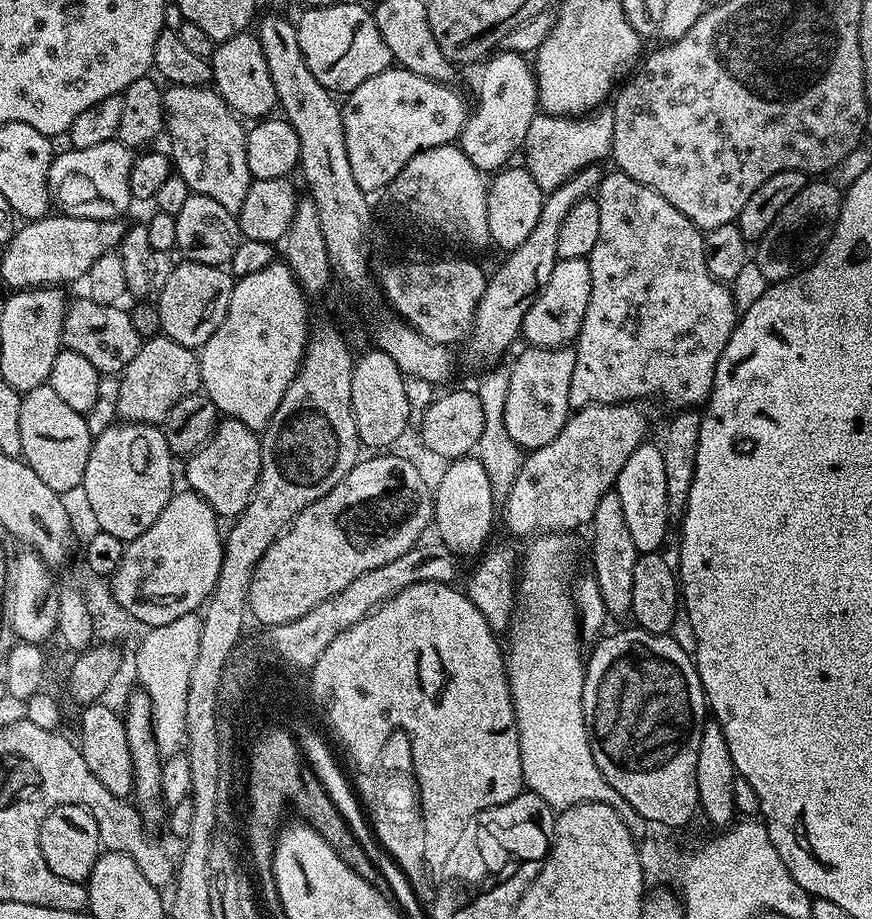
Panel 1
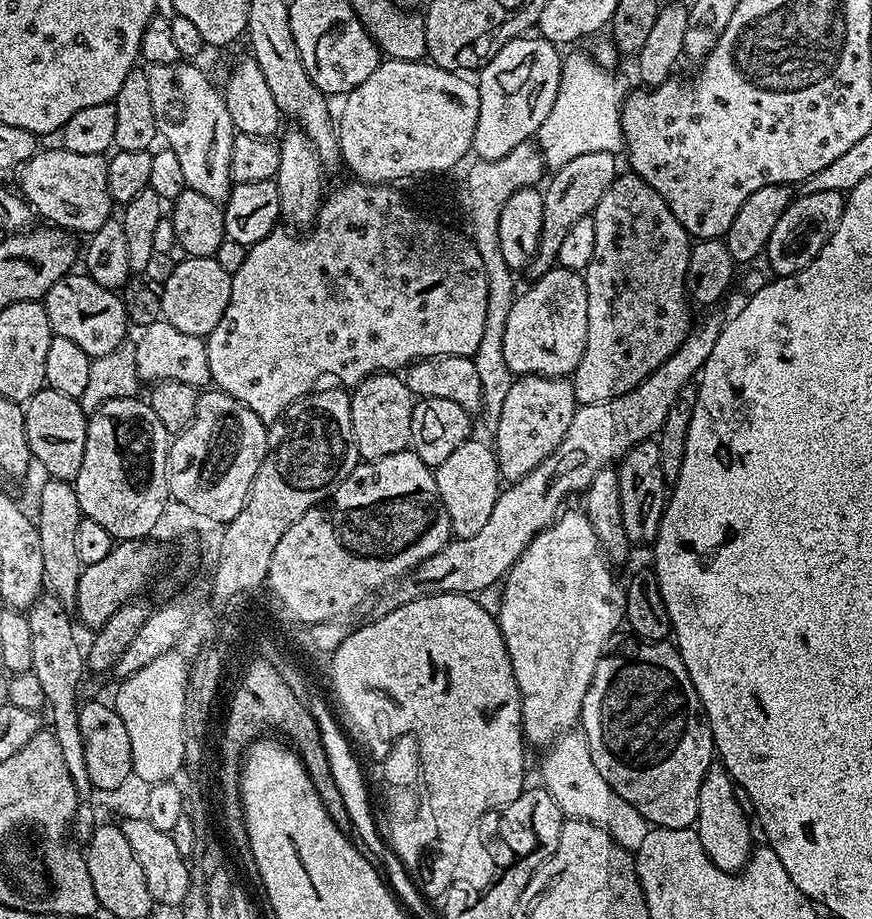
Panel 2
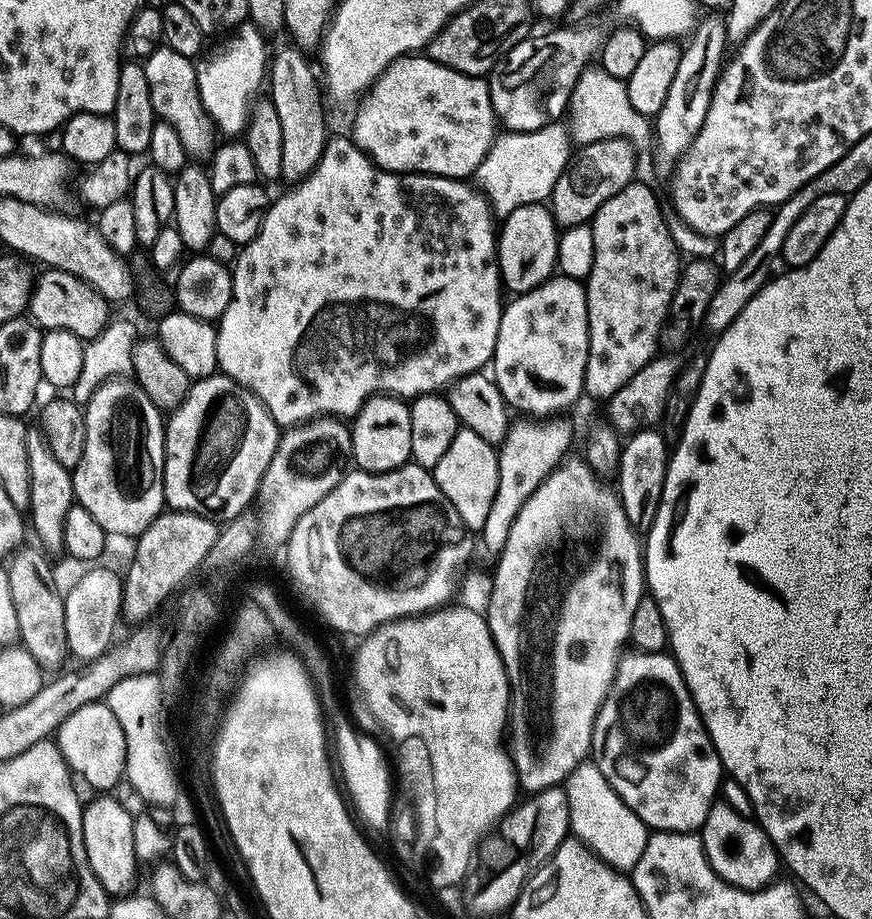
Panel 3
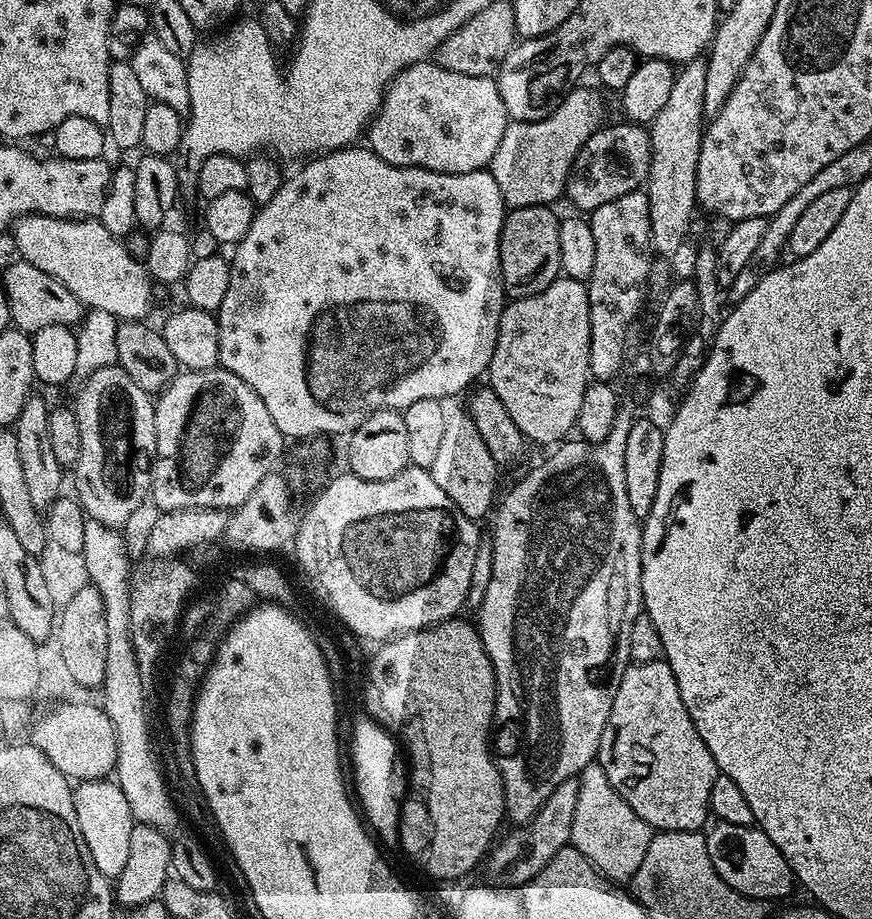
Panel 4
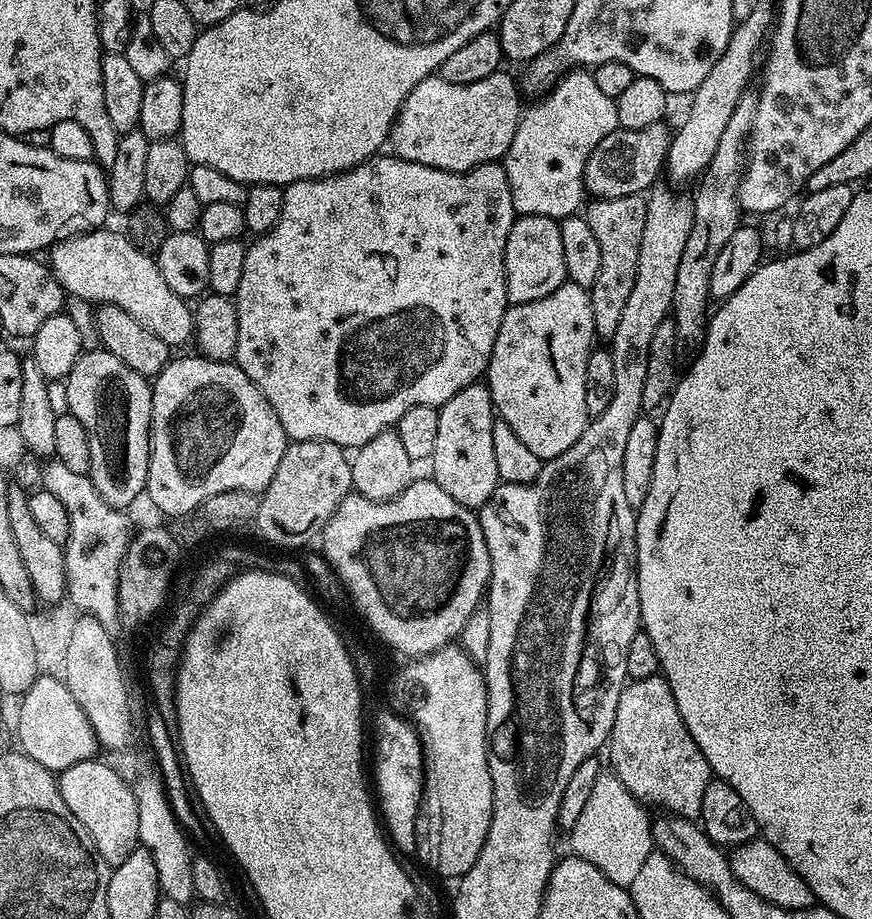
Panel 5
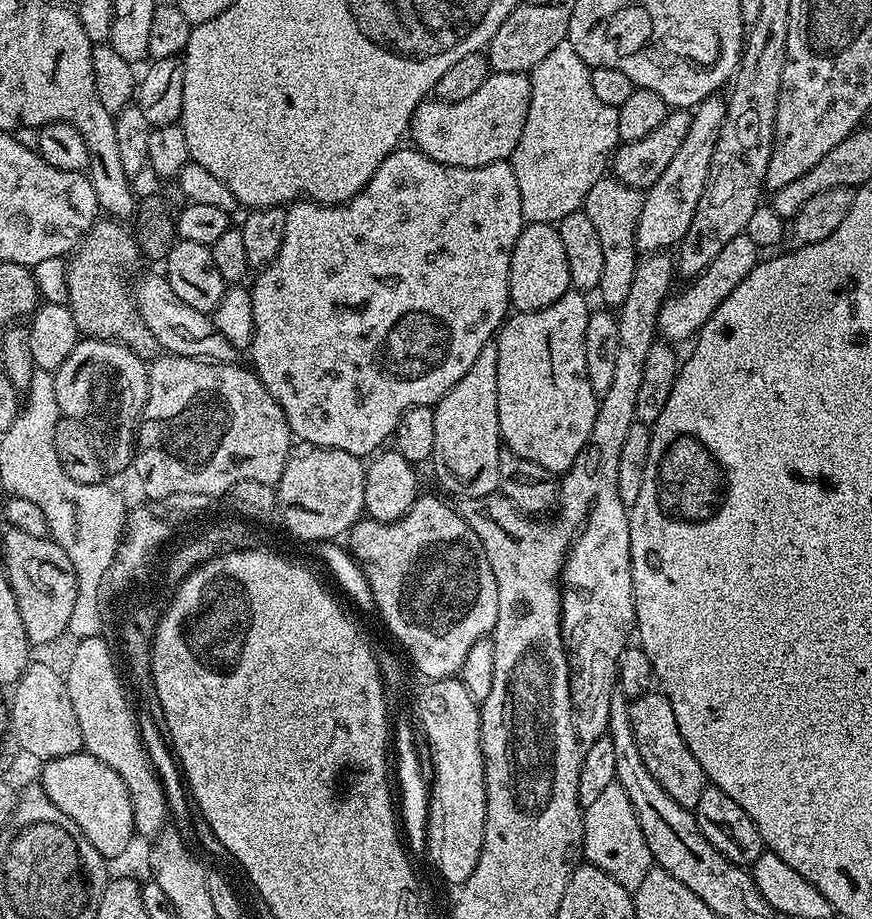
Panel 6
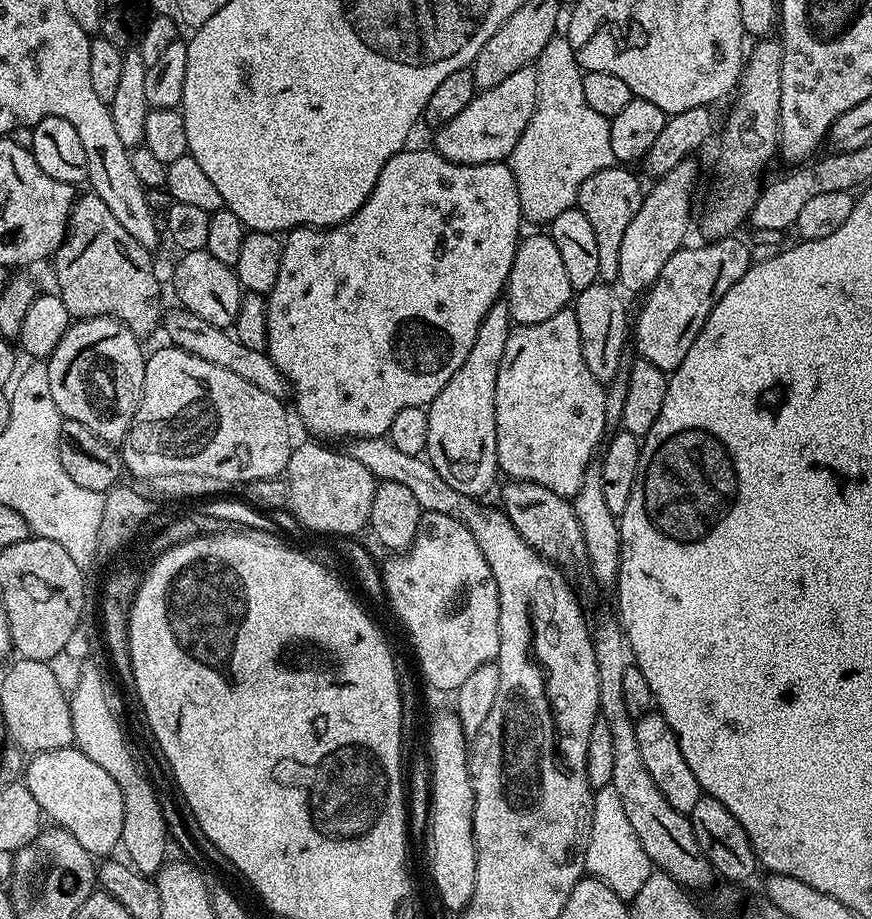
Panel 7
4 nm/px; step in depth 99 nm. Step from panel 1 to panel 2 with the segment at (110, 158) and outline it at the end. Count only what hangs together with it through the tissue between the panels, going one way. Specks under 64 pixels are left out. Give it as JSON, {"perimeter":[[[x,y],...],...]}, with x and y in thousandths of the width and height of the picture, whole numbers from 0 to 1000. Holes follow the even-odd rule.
{"perimeter":[[[71,159],[56,165],[42,164],[21,188],[22,208],[37,223],[47,240],[77,250],[79,254],[112,251],[130,234],[131,219],[124,206],[124,176],[119,170],[85,168]]]}

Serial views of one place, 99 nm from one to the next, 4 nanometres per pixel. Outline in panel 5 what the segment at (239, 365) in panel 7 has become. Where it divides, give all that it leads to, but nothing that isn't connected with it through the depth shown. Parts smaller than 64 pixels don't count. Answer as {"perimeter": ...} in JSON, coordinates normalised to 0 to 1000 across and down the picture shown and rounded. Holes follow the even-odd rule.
{"perimeter":[[[107,250],[83,257],[79,261],[65,261],[57,271],[60,299],[75,319],[100,326],[107,332],[130,331],[162,355],[167,355],[172,363],[181,363],[186,372],[194,376],[211,374],[221,369],[221,336],[210,322],[200,320],[186,304],[178,282],[171,275],[158,272],[148,263],[146,256],[125,250]]]}

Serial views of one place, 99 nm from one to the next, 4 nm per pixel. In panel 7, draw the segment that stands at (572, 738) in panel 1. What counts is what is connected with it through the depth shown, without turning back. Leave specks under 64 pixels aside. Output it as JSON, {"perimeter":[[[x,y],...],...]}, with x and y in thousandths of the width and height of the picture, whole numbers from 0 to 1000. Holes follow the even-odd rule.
{"perimeter":[[[702,856],[682,859],[679,872],[681,873],[681,886],[677,899],[677,912],[674,922],[670,925],[670,943],[673,952],[682,953],[709,977],[722,982],[736,968],[741,955],[750,947],[748,936],[736,925],[736,916],[732,916],[732,908],[727,908],[727,899],[722,899],[722,890],[718,890],[718,880],[713,878],[713,868],[709,860]]]}

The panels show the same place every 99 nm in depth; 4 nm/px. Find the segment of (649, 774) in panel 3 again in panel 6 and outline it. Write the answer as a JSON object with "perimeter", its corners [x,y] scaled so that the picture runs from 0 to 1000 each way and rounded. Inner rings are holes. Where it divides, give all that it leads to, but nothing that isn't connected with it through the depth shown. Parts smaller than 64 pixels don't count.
{"perimeter":[[[744,751],[724,763],[720,776],[732,810],[732,820],[736,823],[741,838],[745,838],[755,855],[759,855],[759,860],[764,860],[764,864],[768,864],[778,877],[797,881],[805,860],[813,856],[812,843],[805,834],[800,834],[800,825],[791,820],[791,812],[787,812],[787,803],[782,803],[782,794],[778,794],[778,786],[773,782],[773,773],[766,758],[756,752]]]}

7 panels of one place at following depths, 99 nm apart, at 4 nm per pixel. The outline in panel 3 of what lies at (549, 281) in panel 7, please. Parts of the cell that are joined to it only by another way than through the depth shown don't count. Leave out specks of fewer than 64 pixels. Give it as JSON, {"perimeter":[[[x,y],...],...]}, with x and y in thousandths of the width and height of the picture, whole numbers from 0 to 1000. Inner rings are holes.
{"perimeter":[[[627,221],[594,224],[589,233],[577,236],[571,248],[569,281],[573,284],[573,304],[587,320],[607,318],[624,309],[639,295],[638,263],[640,245]]]}

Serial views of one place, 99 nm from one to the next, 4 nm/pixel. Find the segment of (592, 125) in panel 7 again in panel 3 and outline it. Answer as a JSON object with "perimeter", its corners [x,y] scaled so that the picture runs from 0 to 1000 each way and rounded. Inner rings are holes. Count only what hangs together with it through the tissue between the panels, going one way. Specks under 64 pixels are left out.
{"perimeter":[[[642,133],[627,135],[611,144],[584,144],[570,147],[562,163],[544,188],[544,200],[560,220],[565,236],[589,233],[594,224],[623,222],[633,212],[635,198],[644,189],[658,164],[653,143]]]}

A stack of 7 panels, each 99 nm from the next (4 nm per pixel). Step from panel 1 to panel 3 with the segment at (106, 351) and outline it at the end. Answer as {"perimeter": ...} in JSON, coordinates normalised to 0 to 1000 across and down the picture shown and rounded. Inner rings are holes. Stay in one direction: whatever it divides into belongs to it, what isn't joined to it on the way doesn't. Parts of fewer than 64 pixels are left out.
{"perimeter":[[[65,292],[47,295],[40,301],[34,328],[34,344],[47,358],[61,361],[62,359],[80,359],[91,370],[106,371],[117,363],[126,349],[124,335],[126,329],[112,314],[94,307],[85,298],[76,298]]]}

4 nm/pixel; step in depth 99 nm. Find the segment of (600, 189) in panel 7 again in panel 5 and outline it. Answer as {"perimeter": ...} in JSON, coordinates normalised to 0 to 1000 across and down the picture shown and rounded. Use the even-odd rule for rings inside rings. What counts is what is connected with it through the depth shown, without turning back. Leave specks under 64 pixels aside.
{"perimeter":[[[733,212],[703,218],[680,217],[678,221],[673,223],[674,231],[672,226],[672,238],[677,250],[681,250],[681,259],[686,262],[690,276],[686,303],[677,314],[681,355],[685,367],[701,368],[704,359],[709,359],[709,346],[713,346],[718,324],[722,324],[722,316],[727,316],[727,298],[732,294],[732,268],[736,268],[736,246],[741,246],[743,220],[737,212]]]}

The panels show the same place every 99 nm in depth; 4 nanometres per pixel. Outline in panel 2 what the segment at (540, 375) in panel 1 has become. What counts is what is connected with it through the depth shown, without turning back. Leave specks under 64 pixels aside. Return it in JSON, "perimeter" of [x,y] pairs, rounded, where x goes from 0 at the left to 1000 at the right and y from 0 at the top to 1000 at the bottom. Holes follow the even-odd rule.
{"perimeter":[[[599,409],[588,412],[576,450],[567,462],[567,491],[579,523],[597,522],[612,507],[617,507],[640,490],[640,481],[649,477],[654,459],[662,446],[661,430],[655,412],[646,409]]]}

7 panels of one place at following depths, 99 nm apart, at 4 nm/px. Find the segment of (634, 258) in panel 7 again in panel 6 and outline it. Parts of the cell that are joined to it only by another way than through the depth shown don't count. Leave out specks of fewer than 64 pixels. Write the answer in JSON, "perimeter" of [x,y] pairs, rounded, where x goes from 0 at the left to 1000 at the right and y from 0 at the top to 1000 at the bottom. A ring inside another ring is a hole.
{"perimeter":[[[825,103],[812,104],[805,112],[792,119],[794,132],[787,151],[768,181],[739,209],[736,233],[732,237],[729,250],[729,272],[734,276],[757,276],[766,269],[779,267],[784,260],[787,250],[791,250],[791,242],[796,242],[796,229],[800,224],[800,215],[805,215],[805,207],[810,202],[810,194],[814,189],[814,172],[819,172],[819,159],[823,159],[823,146],[828,146],[828,133],[833,133],[834,112]]]}

